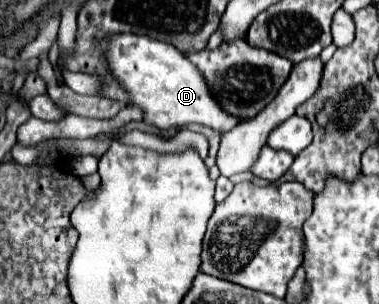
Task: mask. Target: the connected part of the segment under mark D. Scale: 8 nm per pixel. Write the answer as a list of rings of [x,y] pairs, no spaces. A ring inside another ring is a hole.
[[[115,34],[107,38],[107,68],[113,74],[113,78],[119,82],[119,86],[127,92],[129,100],[127,106],[137,106],[143,112],[143,122],[149,126],[157,126],[161,130],[171,126],[187,126],[187,124],[203,124],[213,130],[227,132],[231,130],[237,120],[233,116],[227,116],[221,106],[213,100],[209,94],[209,88],[203,80],[203,76],[197,72],[197,68],[171,44],[153,40],[149,36],[137,36],[137,34]]]

